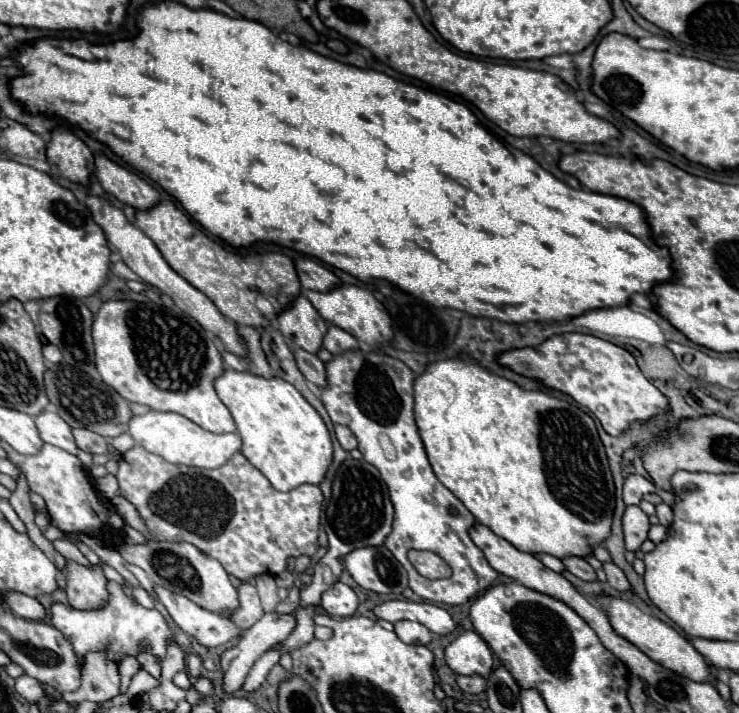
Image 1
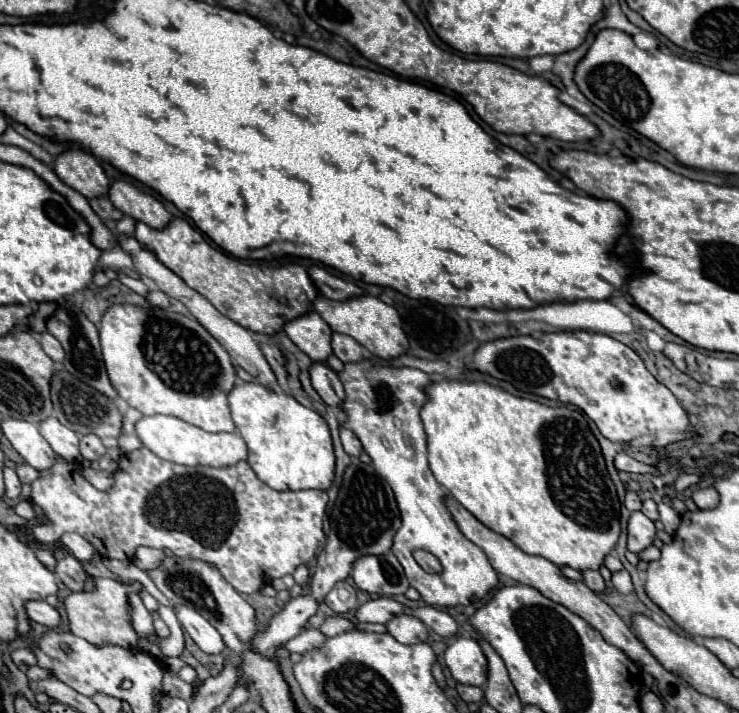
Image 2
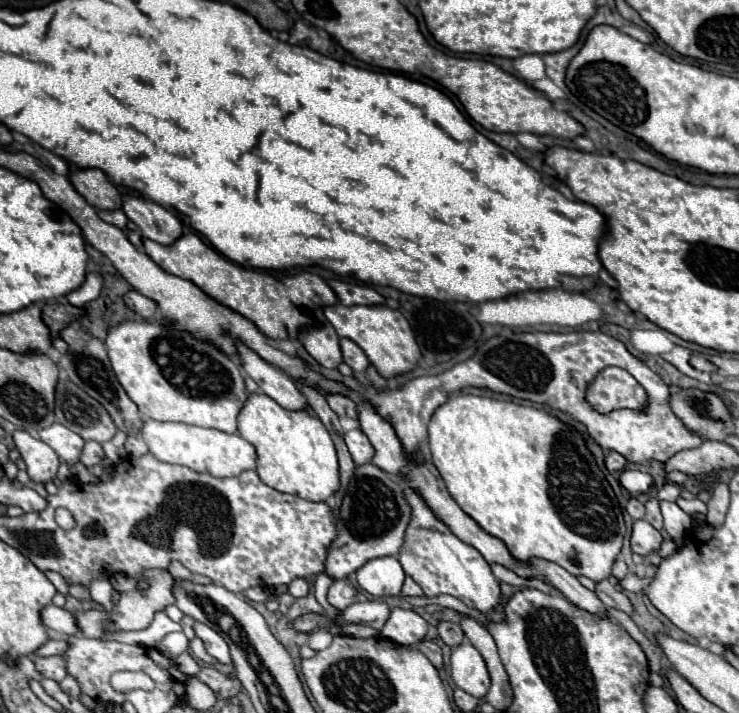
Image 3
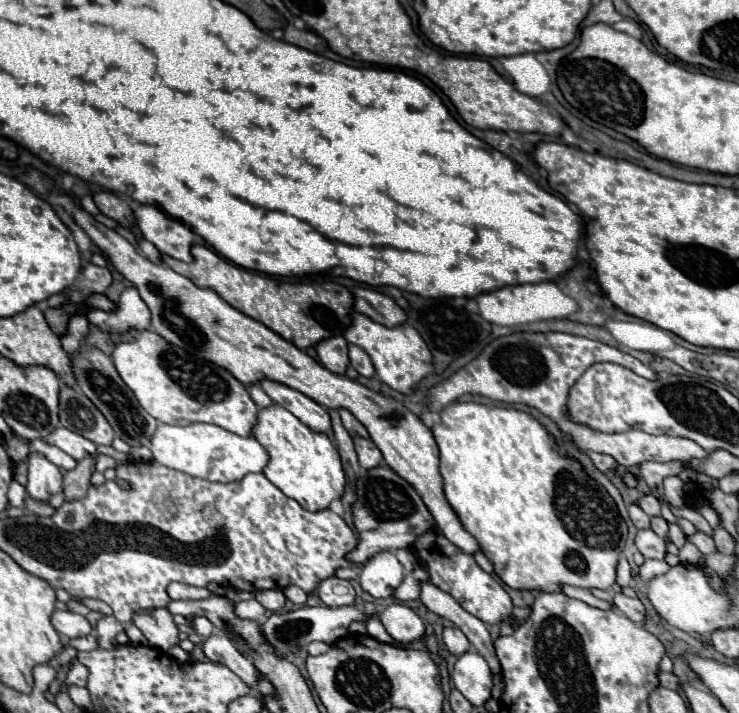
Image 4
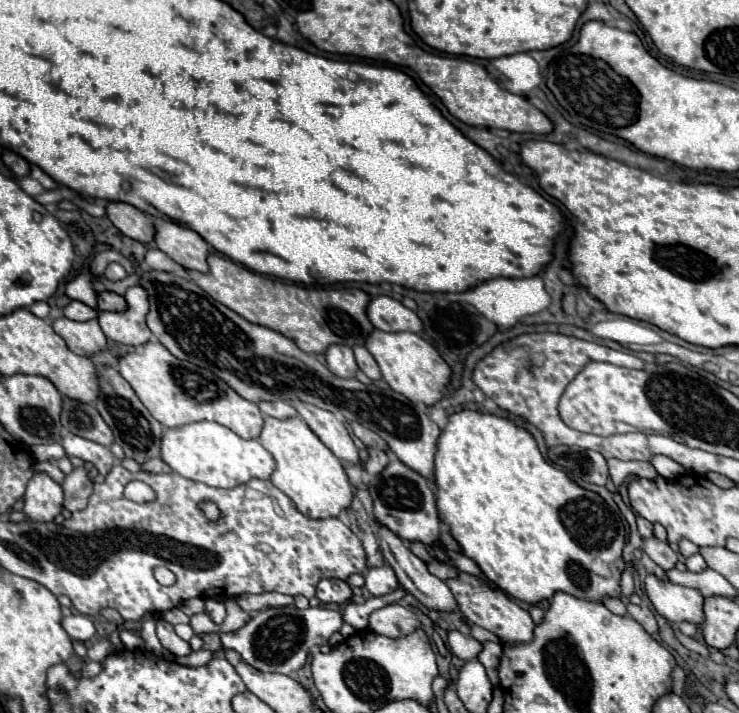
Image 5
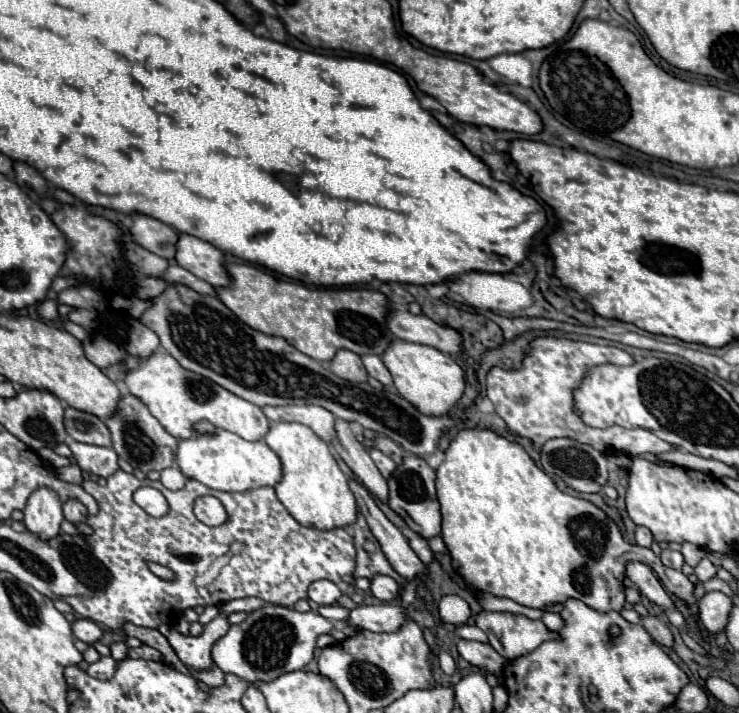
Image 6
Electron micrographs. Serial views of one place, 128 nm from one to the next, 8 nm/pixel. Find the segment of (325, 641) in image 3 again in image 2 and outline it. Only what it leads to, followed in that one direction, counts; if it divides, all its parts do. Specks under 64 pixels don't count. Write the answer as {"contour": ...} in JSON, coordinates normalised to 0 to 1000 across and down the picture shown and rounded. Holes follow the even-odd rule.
{"contour":[[[411,881],[403,892],[398,892],[395,898],[390,898],[382,909],[387,909],[390,914],[403,914],[403,917],[411,917],[422,909],[430,909],[441,895],[433,889],[433,884],[428,881]]]}

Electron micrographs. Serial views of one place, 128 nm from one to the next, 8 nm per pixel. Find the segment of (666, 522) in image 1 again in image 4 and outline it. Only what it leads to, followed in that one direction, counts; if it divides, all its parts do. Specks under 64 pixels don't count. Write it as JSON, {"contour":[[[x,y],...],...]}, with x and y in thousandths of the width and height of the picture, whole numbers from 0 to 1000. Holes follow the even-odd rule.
{"contour":[[[907,668],[899,673],[899,693],[907,710],[926,710],[926,690],[923,690],[926,676],[917,668]],[[907,732],[904,738],[907,738],[907,743],[904,743],[907,757],[909,757],[909,760],[912,760],[917,769],[923,769],[923,766],[926,766],[926,760],[928,760],[928,752],[926,752],[923,741],[920,741],[917,735],[912,735],[912,732]]]}

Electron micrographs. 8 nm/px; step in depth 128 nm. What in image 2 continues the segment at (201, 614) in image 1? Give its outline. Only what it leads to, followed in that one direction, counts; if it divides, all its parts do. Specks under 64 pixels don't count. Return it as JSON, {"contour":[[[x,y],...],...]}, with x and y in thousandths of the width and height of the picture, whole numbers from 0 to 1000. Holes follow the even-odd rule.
{"contour":[[[241,847],[233,856],[235,856],[241,872],[246,875],[246,881],[257,889],[257,895],[268,903],[271,912],[276,912],[281,917],[298,917],[303,912],[300,892],[276,864],[271,864],[265,856],[260,856],[254,850],[241,850]]]}

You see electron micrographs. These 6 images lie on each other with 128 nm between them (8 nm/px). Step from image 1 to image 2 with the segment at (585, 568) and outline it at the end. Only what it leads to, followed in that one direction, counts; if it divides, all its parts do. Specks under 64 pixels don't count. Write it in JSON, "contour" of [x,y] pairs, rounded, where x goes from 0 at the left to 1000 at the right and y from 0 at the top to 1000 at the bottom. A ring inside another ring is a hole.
{"contour":[[[788,799],[788,811],[790,811],[790,819],[806,830],[815,830],[817,827],[817,811],[812,808],[812,802],[801,802],[801,799]]]}

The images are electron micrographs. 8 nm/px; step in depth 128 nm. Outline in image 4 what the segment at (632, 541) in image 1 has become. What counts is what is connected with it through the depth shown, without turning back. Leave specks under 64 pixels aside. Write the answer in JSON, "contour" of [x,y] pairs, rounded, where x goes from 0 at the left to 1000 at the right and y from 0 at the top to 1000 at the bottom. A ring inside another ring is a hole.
{"contour":[[[863,743],[858,760],[861,760],[861,769],[866,771],[866,777],[871,783],[899,785],[899,780],[901,780],[901,760],[893,752],[888,752],[882,743]]]}

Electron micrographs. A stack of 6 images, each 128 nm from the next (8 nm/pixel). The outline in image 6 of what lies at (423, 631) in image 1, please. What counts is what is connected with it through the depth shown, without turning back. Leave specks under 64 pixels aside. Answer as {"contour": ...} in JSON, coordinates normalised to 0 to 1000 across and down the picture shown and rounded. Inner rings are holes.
{"contour":[[[544,847],[484,850],[474,861],[474,875],[501,886],[536,886],[549,872],[549,853]]]}

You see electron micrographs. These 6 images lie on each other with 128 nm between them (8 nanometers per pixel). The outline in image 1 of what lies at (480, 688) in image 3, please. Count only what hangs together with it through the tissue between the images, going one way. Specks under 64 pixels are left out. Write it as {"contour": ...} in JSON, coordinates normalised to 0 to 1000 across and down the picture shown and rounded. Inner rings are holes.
{"contour":[[[625,886],[614,900],[604,906],[604,928],[617,945],[650,945],[660,948],[668,923],[660,903],[644,886]]]}

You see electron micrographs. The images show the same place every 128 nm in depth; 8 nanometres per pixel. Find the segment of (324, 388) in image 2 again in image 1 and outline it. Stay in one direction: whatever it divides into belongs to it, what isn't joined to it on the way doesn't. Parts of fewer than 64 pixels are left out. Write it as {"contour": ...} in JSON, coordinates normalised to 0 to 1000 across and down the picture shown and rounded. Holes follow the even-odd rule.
{"contour":[[[395,485],[395,494],[398,494],[401,513],[411,525],[411,530],[419,533],[428,541],[438,539],[438,508],[428,496],[419,496],[419,494],[409,491],[409,488]]]}

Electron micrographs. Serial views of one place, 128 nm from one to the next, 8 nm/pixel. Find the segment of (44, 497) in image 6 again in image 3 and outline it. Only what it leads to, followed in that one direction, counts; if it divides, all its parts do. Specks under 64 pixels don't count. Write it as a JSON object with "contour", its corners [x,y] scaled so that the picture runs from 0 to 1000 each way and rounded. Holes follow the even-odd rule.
{"contour":[[[19,603],[16,614],[22,623],[22,631],[35,648],[41,673],[60,676],[60,679],[68,676],[76,668],[76,659],[81,651],[81,642],[76,640],[76,634],[70,634],[65,623],[60,623],[54,614],[49,614],[49,609],[38,603]]]}

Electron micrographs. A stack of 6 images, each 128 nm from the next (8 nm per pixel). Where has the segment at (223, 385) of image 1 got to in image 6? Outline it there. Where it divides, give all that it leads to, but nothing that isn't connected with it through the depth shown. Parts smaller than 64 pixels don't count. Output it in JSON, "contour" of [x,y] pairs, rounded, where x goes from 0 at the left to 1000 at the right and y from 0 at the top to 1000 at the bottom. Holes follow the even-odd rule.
{"contour":[[[401,592],[365,595],[357,620],[376,637],[382,648],[382,670],[371,682],[379,704],[409,738],[433,743],[465,741],[482,732],[482,701],[471,684],[471,670],[457,656],[444,623],[417,597]]]}

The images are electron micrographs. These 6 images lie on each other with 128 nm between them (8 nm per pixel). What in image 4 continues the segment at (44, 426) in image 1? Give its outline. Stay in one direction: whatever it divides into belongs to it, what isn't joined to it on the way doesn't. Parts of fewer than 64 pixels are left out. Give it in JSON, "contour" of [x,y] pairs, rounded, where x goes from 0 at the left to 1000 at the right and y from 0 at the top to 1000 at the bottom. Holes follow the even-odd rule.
{"contour":[[[76,600],[73,606],[68,606],[57,617],[68,626],[76,626],[76,628],[87,631],[100,645],[111,645],[114,640],[124,640],[124,634],[130,634],[130,626],[122,617],[116,617],[114,612],[92,603],[92,600]]]}

